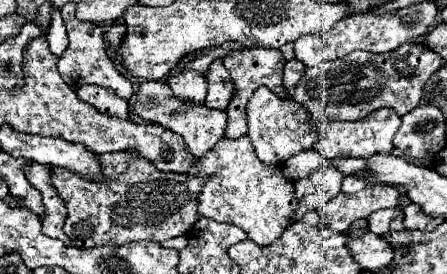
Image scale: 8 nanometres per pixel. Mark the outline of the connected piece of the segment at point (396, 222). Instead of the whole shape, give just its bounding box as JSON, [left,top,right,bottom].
[368,207,404,237]

